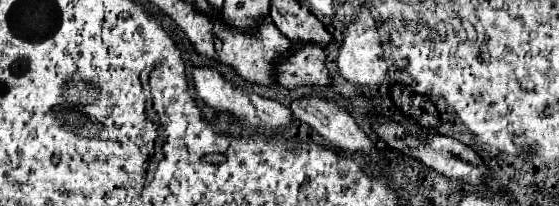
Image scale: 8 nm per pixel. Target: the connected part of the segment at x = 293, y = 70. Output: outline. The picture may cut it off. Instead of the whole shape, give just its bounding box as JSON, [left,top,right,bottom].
[277,44,331,90]

